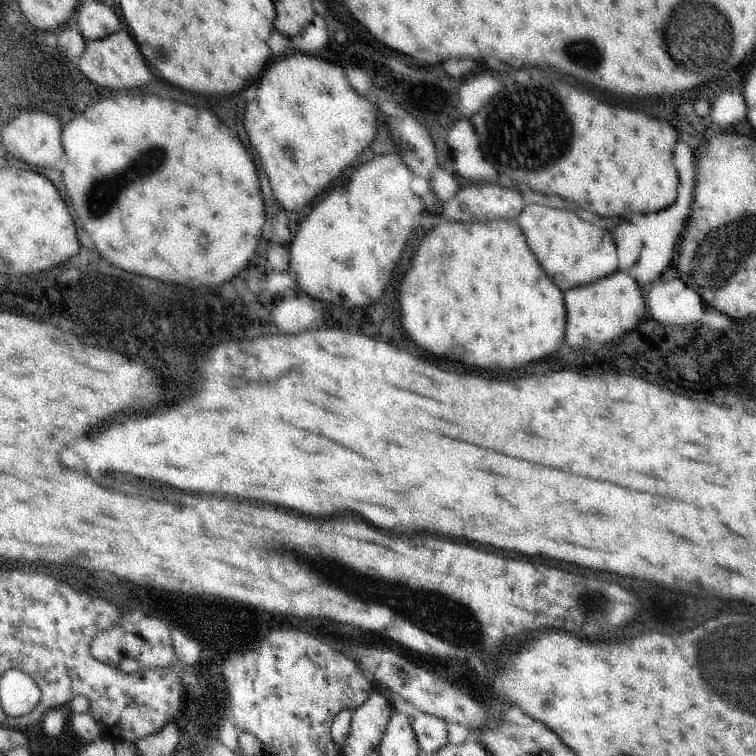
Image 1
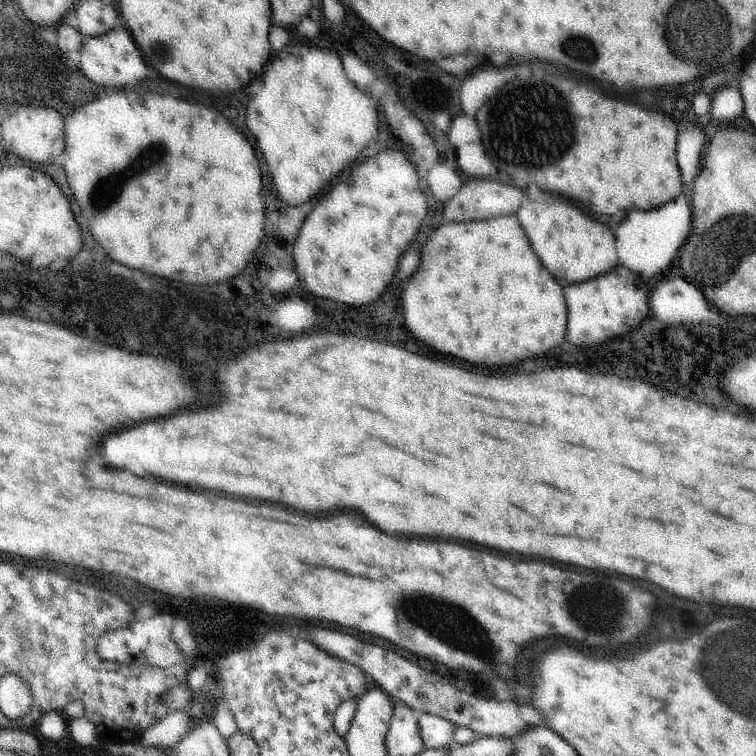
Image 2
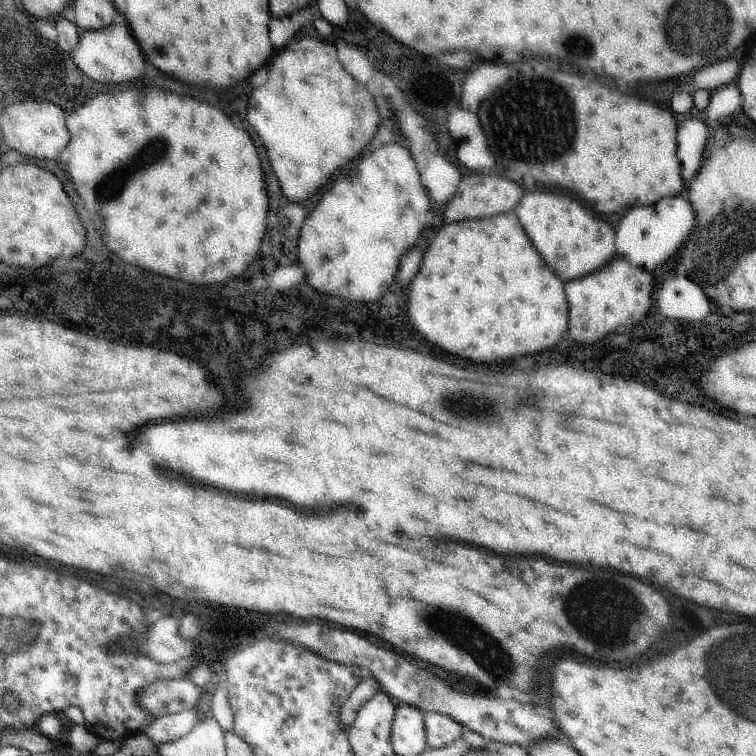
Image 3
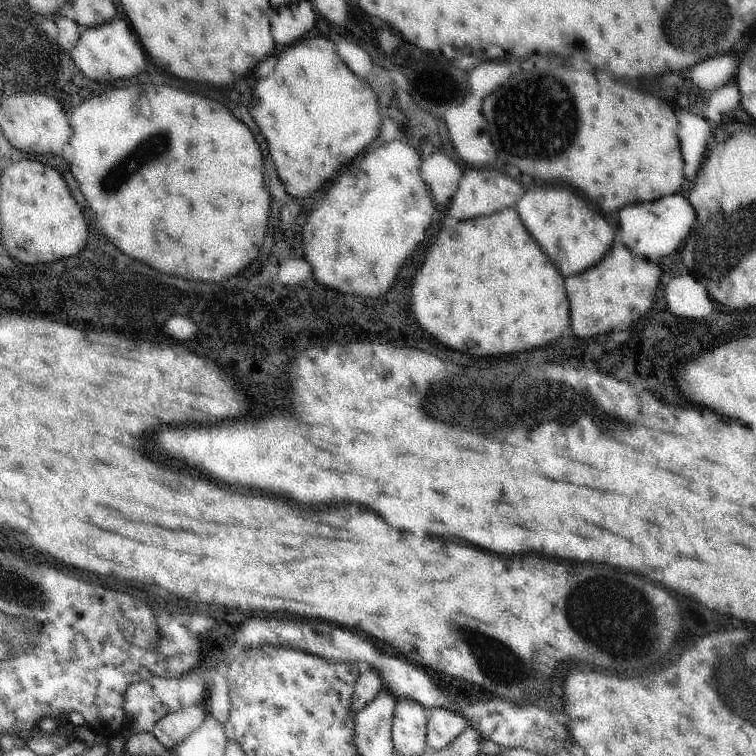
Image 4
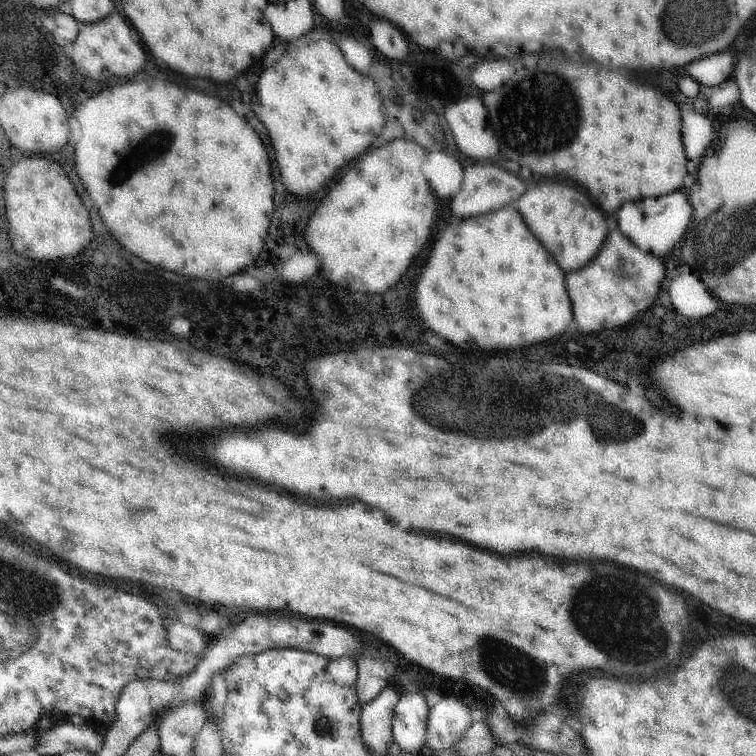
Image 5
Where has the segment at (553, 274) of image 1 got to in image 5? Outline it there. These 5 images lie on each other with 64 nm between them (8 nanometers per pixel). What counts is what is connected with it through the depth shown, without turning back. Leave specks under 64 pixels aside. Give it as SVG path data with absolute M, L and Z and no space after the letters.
M545 180L543 184L537 184L529 192L525 192L515 204L523 214L531 234L555 258L557 266L563 272L577 272L585 264L589 264L589 260L597 256L607 236L607 226L601 212L589 202L585 194L577 192L569 184Z

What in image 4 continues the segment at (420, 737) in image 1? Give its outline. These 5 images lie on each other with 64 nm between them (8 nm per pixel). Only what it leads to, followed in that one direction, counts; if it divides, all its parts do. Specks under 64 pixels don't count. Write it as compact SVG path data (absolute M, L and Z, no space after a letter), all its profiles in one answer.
M431 708L425 710L425 716L427 716L427 748L431 750L443 750L455 738L459 738L461 732L469 726L469 722L461 718L459 712L449 708Z

